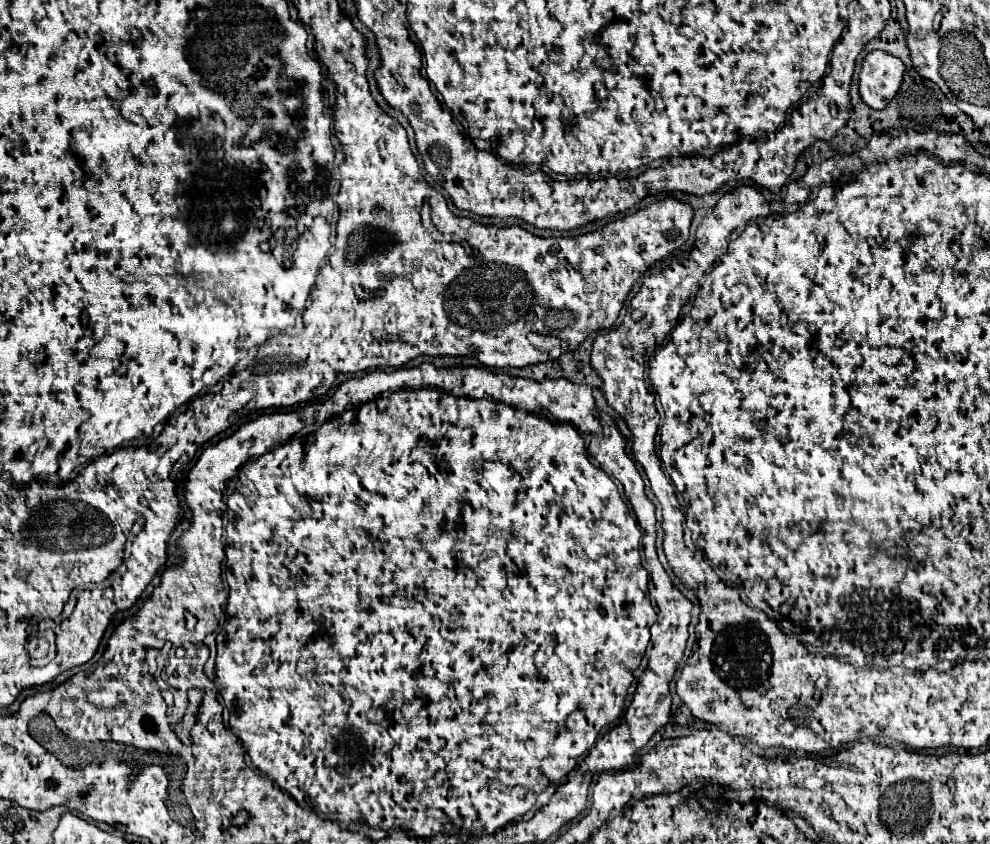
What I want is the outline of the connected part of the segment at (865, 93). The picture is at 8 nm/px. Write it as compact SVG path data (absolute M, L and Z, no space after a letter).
M871 51L859 73L859 95L871 109L883 109L897 93L905 65L895 55Z

